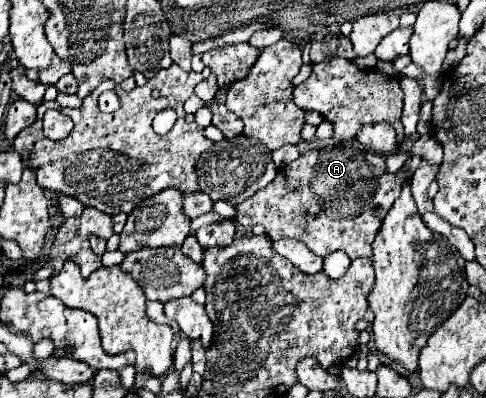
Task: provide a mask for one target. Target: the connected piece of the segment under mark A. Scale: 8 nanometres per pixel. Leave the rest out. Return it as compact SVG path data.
M352 147L312 149L278 169L276 179L266 189L236 205L236 223L242 227L260 223L270 241L290 237L306 243L320 257L332 251L344 251L350 259L372 257L374 235L406 179L406 171L388 173L384 157L372 151Z

